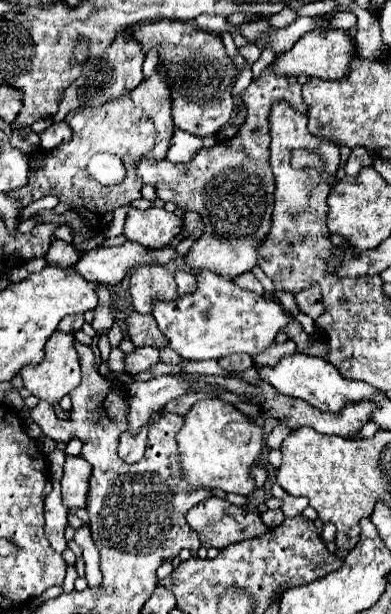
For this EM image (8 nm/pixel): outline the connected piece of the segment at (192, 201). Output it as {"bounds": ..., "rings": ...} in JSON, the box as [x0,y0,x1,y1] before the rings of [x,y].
{"bounds":[138,68,308,278],"rings":[[[264,68],[258,78],[252,80],[252,84],[242,92],[242,100],[248,108],[248,120],[246,124],[226,142],[220,142],[212,148],[202,148],[192,162],[188,164],[172,164],[168,160],[142,160],[138,166],[138,178],[144,184],[154,184],[158,198],[164,202],[174,202],[182,210],[194,210],[202,216],[204,222],[204,234],[192,244],[190,252],[184,256],[186,264],[190,266],[192,274],[202,270],[212,270],[218,276],[236,278],[242,272],[250,272],[258,262],[258,246],[268,236],[270,224],[272,224],[272,210],[274,210],[274,176],[268,166],[270,158],[270,108],[272,104],[286,100],[296,110],[300,110],[304,116],[308,114],[308,108],[304,108],[302,100],[302,86],[298,84],[296,76],[276,76],[272,68]]]}

